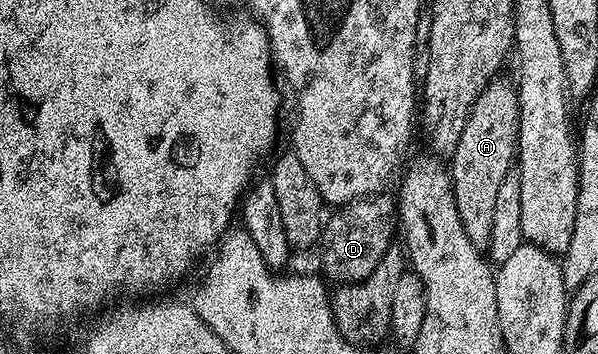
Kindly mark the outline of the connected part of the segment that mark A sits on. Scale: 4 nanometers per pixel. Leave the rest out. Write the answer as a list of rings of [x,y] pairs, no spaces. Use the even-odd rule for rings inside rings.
[[[503,77],[491,79],[476,97],[468,125],[460,133],[460,141],[448,159],[450,185],[464,233],[479,249],[490,246],[492,216],[496,210],[496,192],[504,177],[511,174],[518,154],[518,93],[513,82]]]

